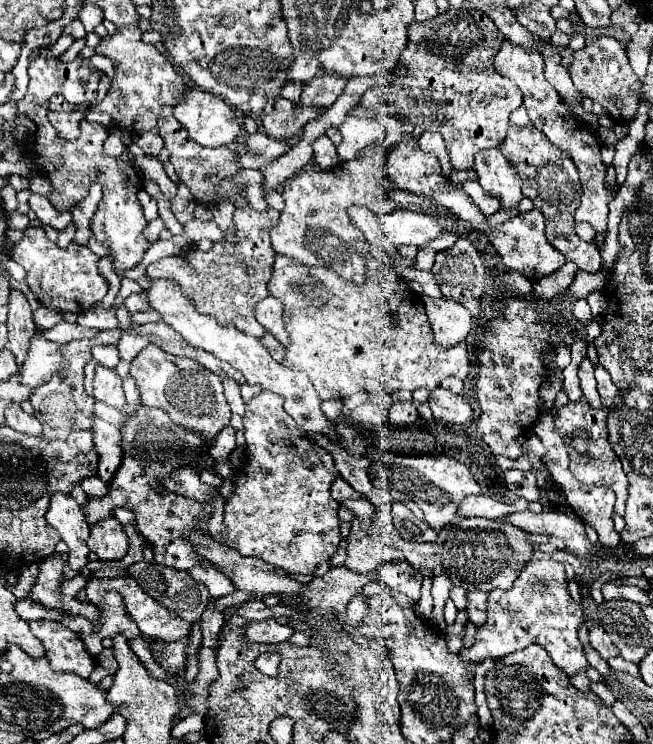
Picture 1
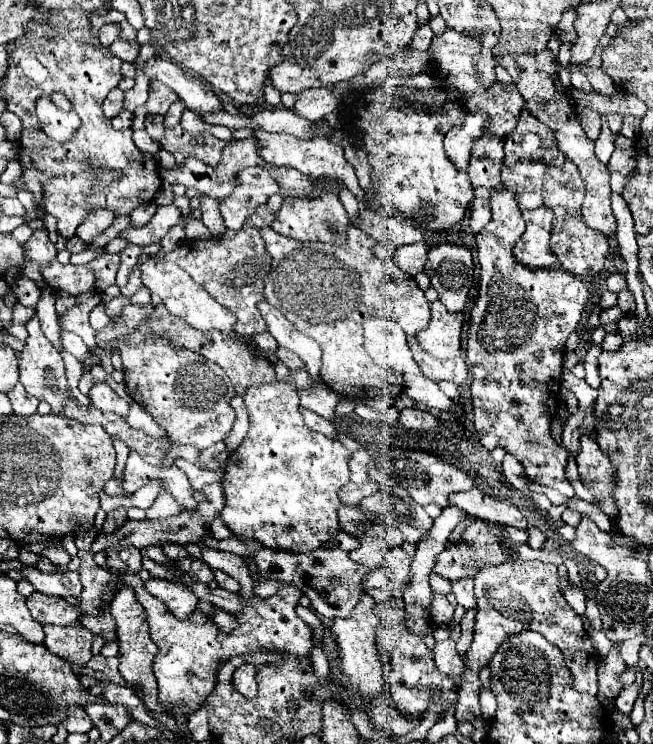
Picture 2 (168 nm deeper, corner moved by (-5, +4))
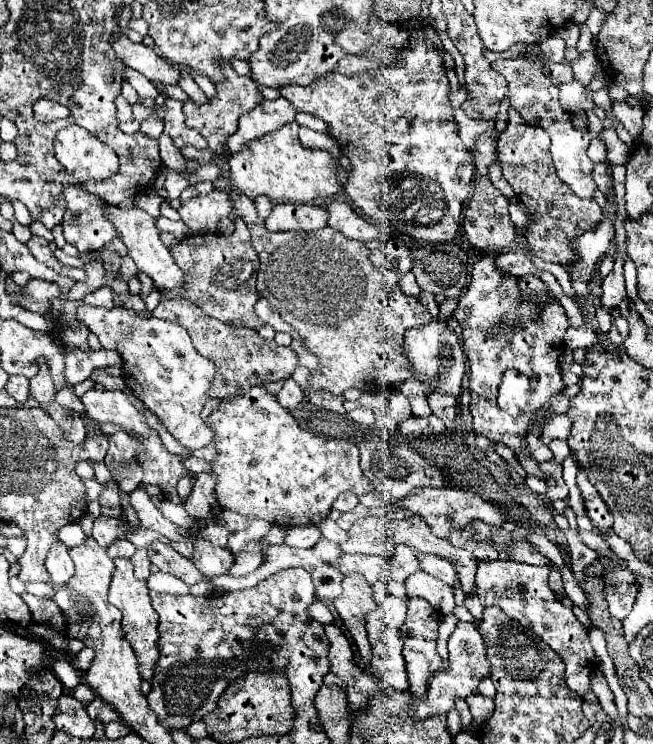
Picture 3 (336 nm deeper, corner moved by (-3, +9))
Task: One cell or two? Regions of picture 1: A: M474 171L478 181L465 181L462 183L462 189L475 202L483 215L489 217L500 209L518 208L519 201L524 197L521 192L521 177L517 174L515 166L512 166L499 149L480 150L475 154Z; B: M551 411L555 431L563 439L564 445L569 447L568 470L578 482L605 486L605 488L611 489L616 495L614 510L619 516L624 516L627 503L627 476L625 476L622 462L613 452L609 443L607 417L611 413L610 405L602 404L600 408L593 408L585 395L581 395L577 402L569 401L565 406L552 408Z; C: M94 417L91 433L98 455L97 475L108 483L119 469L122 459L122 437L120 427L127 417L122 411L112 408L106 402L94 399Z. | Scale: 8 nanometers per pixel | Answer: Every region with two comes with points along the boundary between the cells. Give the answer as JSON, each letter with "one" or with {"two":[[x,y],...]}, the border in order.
{"A":{"two":[[478,181],[484,189],[498,198],[500,208]]},"B":"one","C":{"two":[[95,416],[101,417],[119,427]]}}

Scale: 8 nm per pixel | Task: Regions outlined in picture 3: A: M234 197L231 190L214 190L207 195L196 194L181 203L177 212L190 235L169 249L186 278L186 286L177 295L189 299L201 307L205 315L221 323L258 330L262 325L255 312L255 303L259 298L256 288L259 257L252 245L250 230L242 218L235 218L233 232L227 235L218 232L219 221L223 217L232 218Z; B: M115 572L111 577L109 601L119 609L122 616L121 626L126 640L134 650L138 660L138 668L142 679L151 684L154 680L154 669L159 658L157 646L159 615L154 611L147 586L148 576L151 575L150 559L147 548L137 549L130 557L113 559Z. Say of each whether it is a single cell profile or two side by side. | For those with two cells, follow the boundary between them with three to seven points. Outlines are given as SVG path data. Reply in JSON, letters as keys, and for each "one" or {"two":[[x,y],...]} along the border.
{"A":{"two":[[217,232],[203,233],[190,234]]},"B":{"two":[[130,558],[129,561],[133,574],[138,578],[146,580]]}}

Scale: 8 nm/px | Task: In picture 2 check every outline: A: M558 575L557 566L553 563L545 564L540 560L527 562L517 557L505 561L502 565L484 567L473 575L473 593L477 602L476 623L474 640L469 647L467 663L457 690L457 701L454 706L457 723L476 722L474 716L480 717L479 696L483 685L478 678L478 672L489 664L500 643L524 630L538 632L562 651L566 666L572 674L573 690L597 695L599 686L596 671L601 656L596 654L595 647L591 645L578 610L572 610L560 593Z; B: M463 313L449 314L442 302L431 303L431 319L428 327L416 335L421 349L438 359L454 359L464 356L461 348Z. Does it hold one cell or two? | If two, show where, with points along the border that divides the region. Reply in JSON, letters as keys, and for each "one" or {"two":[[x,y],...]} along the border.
{"A":"one","B":"one"}

